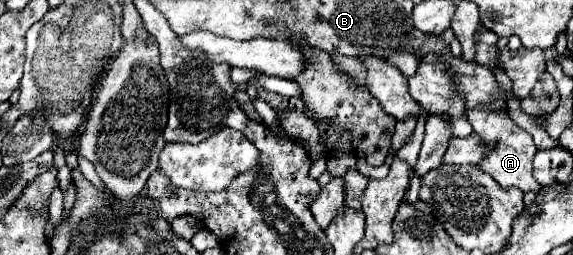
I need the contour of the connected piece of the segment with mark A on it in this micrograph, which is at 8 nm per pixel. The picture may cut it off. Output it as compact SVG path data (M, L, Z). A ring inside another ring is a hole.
M478 107L472 111L466 111L470 125L474 127L474 133L480 135L484 139L484 143L488 147L492 147L492 151L486 155L486 159L482 161L482 171L490 173L504 189L510 187L518 187L524 193L532 191L532 193L540 193L542 187L540 183L536 183L534 175L532 175L532 159L538 151L538 147L532 141L532 135L526 133L524 129L520 129L508 115L508 111L490 111L486 107Z

